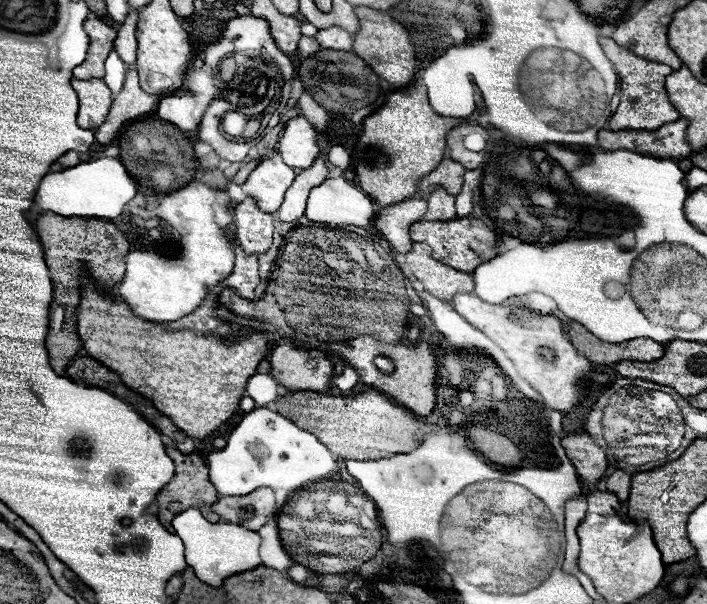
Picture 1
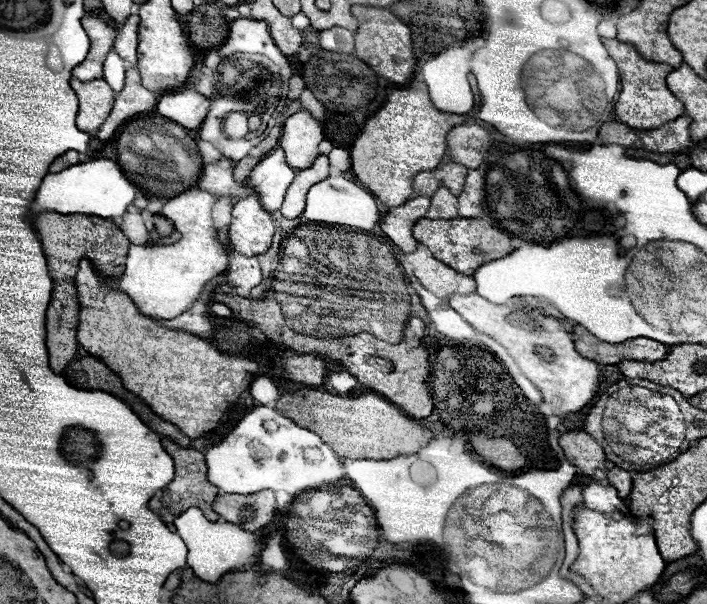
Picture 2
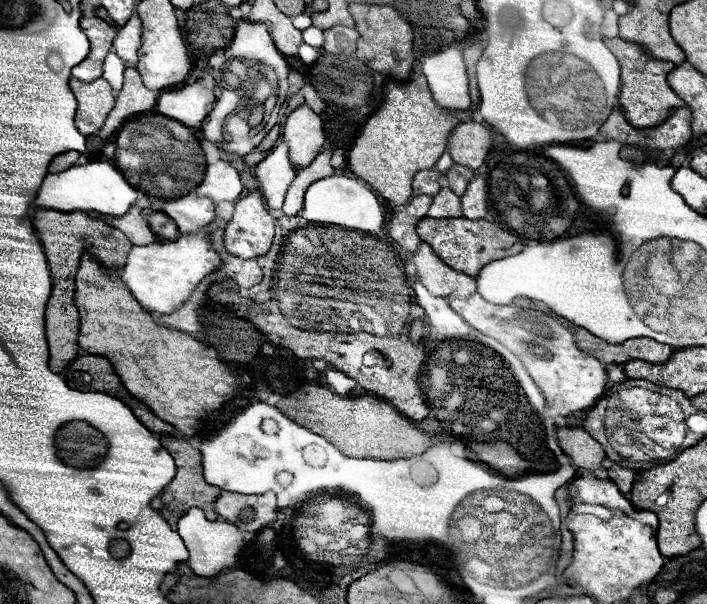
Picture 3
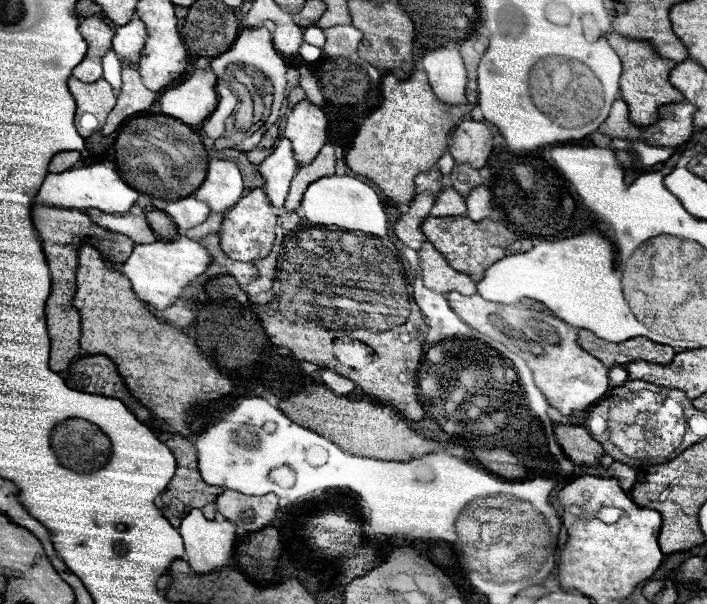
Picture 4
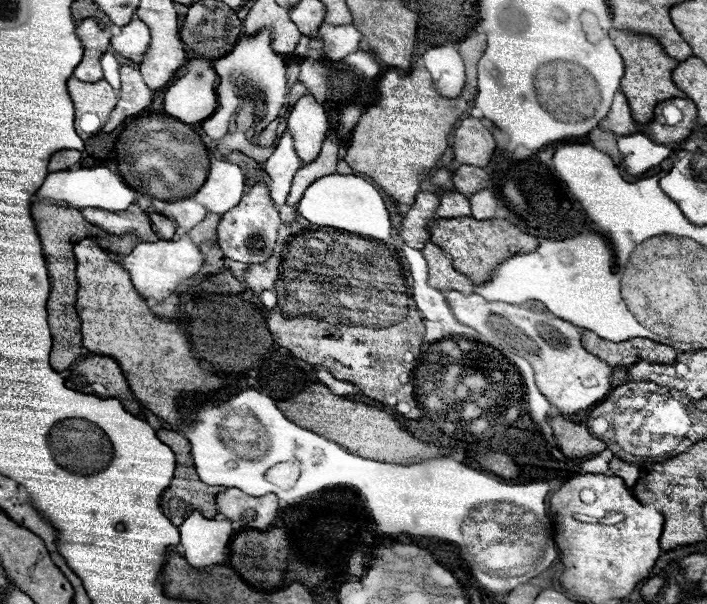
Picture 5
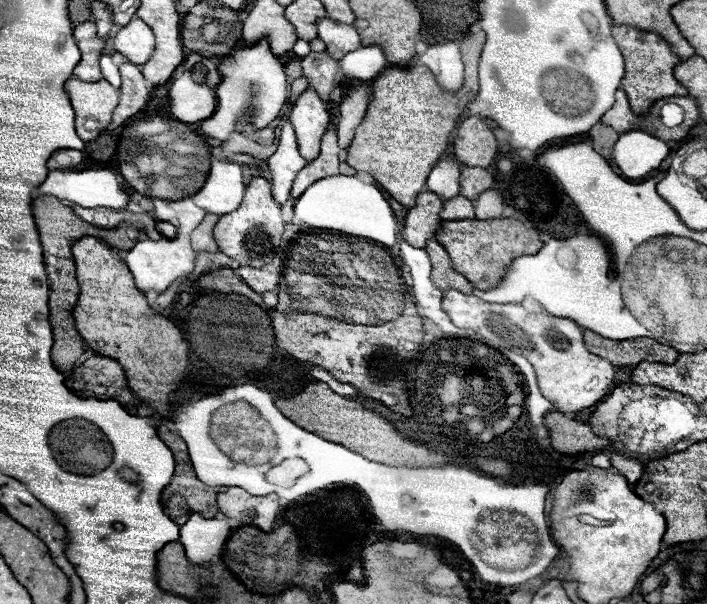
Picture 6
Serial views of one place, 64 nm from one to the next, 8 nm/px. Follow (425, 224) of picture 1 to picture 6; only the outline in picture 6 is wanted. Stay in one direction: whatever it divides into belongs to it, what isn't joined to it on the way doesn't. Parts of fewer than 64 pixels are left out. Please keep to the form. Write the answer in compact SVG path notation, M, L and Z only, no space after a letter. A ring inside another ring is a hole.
M516 218L494 220L444 220L436 232L436 240L448 250L456 270L464 274L478 290L488 290L502 282L508 266L526 254L536 254L544 242L534 228L528 228Z

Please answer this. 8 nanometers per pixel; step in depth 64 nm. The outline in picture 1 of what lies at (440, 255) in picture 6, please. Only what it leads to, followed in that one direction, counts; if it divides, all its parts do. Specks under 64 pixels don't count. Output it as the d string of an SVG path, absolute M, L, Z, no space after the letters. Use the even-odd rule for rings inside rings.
M414 244L412 252L406 254L406 264L412 268L412 274L424 284L430 294L436 298L452 300L454 294L466 294L474 290L472 274L458 272L430 256L430 248L426 244Z

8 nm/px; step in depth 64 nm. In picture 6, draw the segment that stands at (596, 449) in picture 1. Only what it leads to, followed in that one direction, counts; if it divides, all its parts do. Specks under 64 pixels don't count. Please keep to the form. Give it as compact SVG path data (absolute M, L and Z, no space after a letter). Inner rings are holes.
M552 410L544 416L544 424L550 430L552 448L558 452L576 454L576 452L604 448L610 444L608 438L596 436L588 424L570 420L562 412L556 412L556 410Z

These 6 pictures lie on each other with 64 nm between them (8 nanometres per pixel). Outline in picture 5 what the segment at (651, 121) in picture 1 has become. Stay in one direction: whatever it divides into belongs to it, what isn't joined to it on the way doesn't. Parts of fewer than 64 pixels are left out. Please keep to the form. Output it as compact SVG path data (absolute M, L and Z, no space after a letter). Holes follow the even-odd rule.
M610 30L610 38L614 40L620 56L624 58L626 74L622 78L622 92L628 98L632 116L638 122L650 122L654 118L654 106L662 100L670 98L684 98L686 94L672 82L672 70L678 66L678 60L664 54L660 42L648 34L632 34L628 30Z

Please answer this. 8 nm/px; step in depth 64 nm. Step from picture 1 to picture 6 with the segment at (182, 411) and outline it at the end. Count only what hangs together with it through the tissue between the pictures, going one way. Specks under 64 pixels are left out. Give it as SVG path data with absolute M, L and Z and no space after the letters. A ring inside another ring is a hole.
M84 236L72 246L72 254L76 260L76 276L80 284L80 298L74 306L74 320L76 328L86 340L86 344L100 356L114 358L120 362L120 366L126 372L128 386L138 394L140 400L144 400L148 406L152 406L160 416L170 416L170 398L168 394L174 392L180 382L188 380L188 346L186 340L182 338L180 330L164 316L156 314L148 302L146 296L136 288L134 278L116 252L116 248L104 244L102 240L94 236Z

